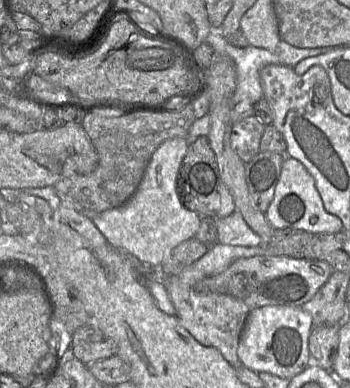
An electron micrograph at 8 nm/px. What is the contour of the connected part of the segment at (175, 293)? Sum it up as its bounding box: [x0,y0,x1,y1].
[165,262,250,368]

